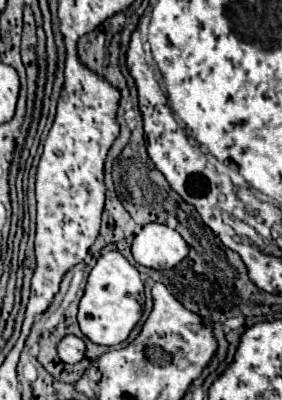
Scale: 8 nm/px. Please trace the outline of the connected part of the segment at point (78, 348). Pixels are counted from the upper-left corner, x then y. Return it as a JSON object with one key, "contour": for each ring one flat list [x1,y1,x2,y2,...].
{"contour":[[64,336,58,344,58,354,62,358,62,362,66,364,76,364,84,358,84,352,86,352,86,344,84,340,76,338,76,336]]}

